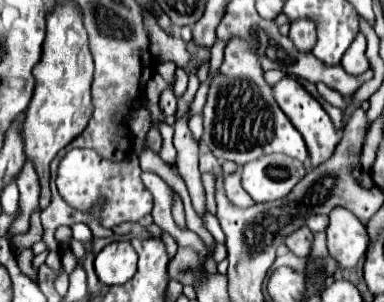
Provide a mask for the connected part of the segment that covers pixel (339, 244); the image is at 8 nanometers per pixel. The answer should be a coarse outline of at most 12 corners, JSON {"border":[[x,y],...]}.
{"border":[[344,208],[330,212],[328,252],[340,270],[366,254],[366,226]]}

